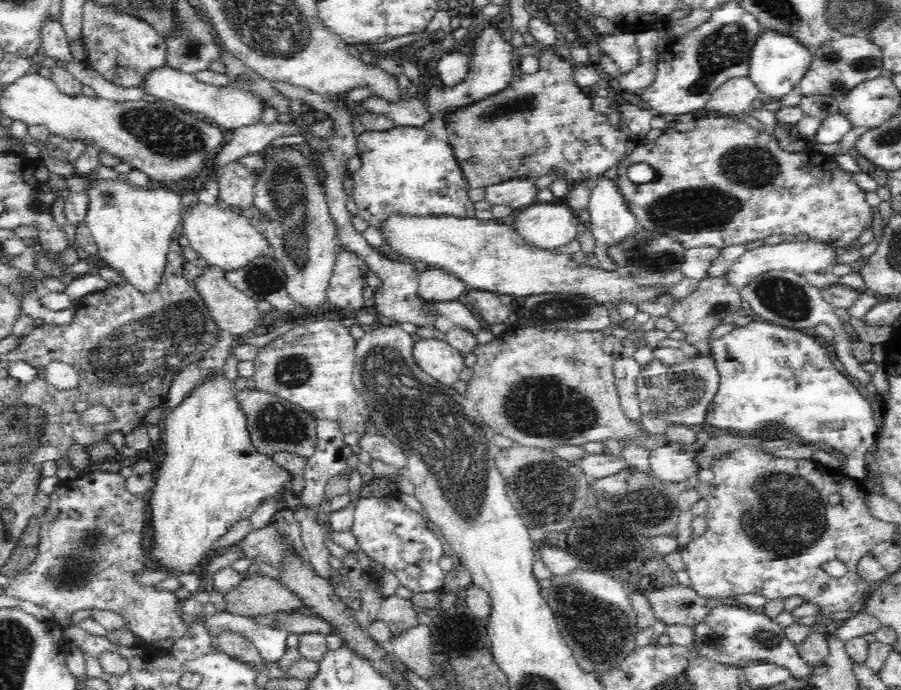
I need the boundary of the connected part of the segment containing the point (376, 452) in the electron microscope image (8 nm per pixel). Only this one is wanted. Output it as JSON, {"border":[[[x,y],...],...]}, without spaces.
{"border":[[[364,432],[359,440],[362,451],[368,452],[373,459],[381,460],[395,469],[407,466],[407,456],[404,451],[380,434]]]}

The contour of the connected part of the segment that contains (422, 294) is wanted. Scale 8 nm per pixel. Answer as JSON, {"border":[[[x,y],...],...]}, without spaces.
{"border":[[[440,269],[419,270],[417,295],[424,302],[454,302],[465,291],[465,284]]]}

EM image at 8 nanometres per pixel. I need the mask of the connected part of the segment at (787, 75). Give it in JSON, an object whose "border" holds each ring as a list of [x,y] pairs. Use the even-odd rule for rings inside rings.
{"border":[[[764,31],[753,46],[749,60],[749,77],[758,90],[769,95],[772,100],[780,100],[788,94],[804,76],[812,55],[795,38],[772,31]]]}

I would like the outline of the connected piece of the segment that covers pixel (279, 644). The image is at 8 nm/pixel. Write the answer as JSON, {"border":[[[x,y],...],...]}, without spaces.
{"border":[[[224,610],[210,616],[206,616],[204,613],[194,615],[183,613],[181,617],[186,624],[190,621],[199,621],[200,619],[206,621],[212,636],[226,627],[234,629],[236,633],[248,637],[256,650],[260,652],[262,658],[269,662],[277,663],[289,648],[287,646],[289,632],[286,629],[276,629],[261,625],[252,616],[235,615]]]}

